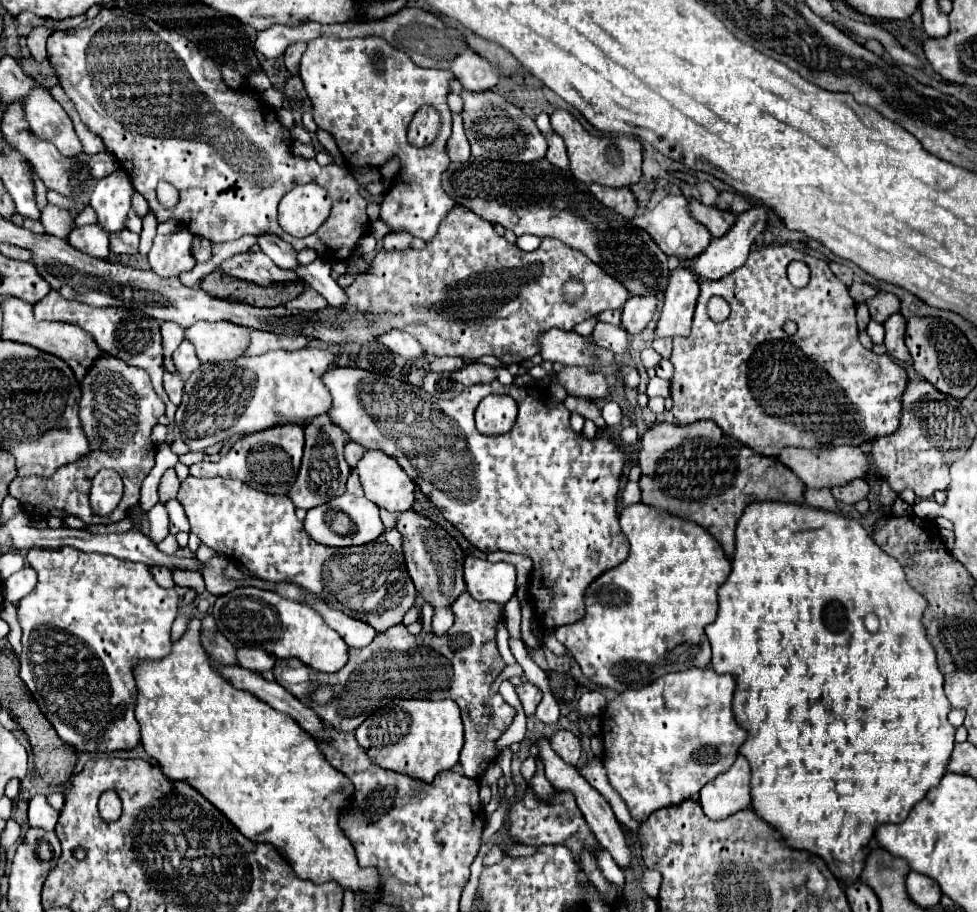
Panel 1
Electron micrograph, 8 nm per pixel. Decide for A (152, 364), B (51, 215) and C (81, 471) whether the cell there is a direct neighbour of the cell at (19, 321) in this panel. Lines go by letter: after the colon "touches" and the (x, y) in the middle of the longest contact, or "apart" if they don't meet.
A: touches (69, 323)
B: apart
C: touches (92, 365)

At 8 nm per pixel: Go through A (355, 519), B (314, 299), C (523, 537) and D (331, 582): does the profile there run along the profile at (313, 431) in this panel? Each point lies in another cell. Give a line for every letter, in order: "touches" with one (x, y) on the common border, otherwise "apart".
A: touches (327, 501)
B: apart
C: touches (339, 426)
D: touches (291, 501)

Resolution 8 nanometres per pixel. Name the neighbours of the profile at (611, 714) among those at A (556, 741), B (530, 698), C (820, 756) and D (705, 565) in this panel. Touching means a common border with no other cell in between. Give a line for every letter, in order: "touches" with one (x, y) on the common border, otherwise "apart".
A: apart
B: apart
C: touches (731, 704)
D: touches (663, 676)

